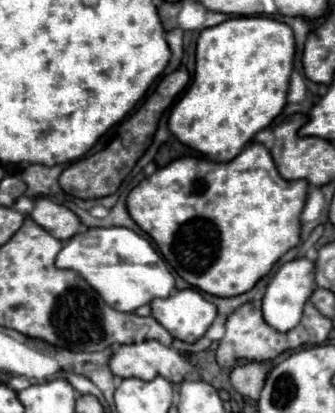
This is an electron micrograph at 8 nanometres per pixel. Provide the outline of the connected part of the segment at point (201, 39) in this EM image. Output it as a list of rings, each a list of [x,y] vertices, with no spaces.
[[[240,16],[228,18],[226,22],[206,28],[200,32],[196,43],[196,66],[194,82],[184,92],[184,96],[174,104],[168,128],[186,146],[198,150],[212,162],[230,162],[240,154],[240,150],[252,140],[252,136],[282,112],[288,94],[288,82],[292,72],[292,60],[296,53],[292,28],[284,22],[266,16]]]

